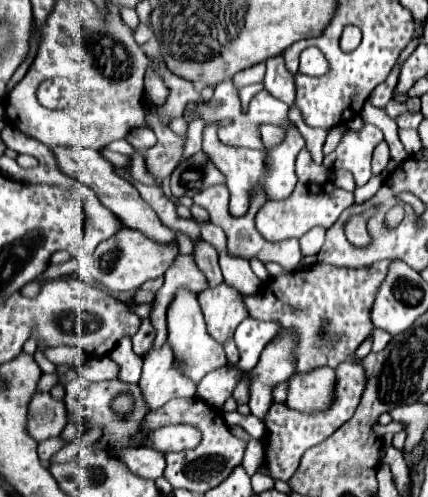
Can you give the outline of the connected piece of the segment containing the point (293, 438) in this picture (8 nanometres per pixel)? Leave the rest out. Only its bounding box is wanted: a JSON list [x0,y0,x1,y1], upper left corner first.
[264,362,364,480]

